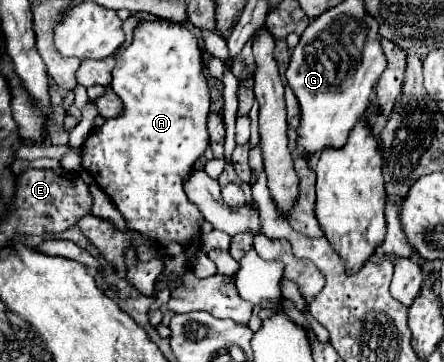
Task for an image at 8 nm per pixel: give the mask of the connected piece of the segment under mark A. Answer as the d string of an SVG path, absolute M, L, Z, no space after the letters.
M168 19L142 21L134 29L132 43L116 55L116 65L112 71L110 87L120 97L124 107L118 117L110 117L102 127L92 129L80 147L82 167L94 177L96 185L106 195L110 195L116 209L124 215L126 227L148 237L158 249L158 259L164 263L164 271L158 275L156 283L160 279L182 277L188 269L192 269L200 251L200 227L204 219L196 205L188 201L184 193L184 179L188 179L196 159L204 155L210 143L206 129L206 117L210 111L210 85L204 69L206 63L202 59L198 37L192 35L186 25Z

